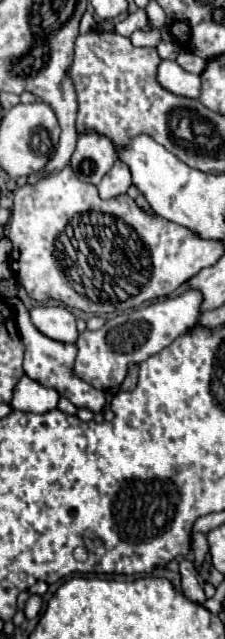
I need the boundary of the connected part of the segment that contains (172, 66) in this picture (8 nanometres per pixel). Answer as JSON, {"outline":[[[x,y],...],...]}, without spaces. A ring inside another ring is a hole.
{"outline":[[[161,60],[157,68],[157,82],[165,90],[187,96],[187,98],[197,98],[201,92],[199,76],[193,76],[193,84],[191,84],[191,74],[183,70],[175,60]]]}

